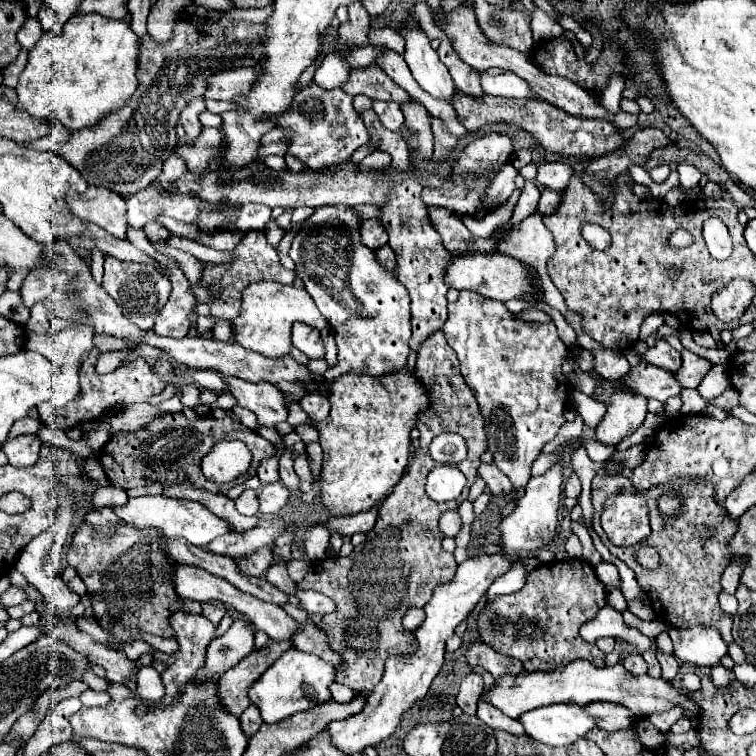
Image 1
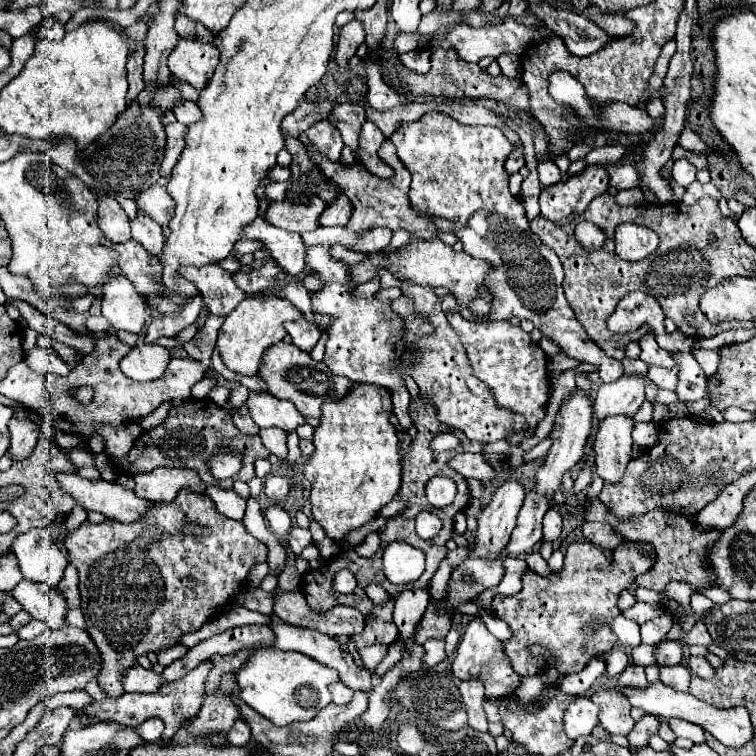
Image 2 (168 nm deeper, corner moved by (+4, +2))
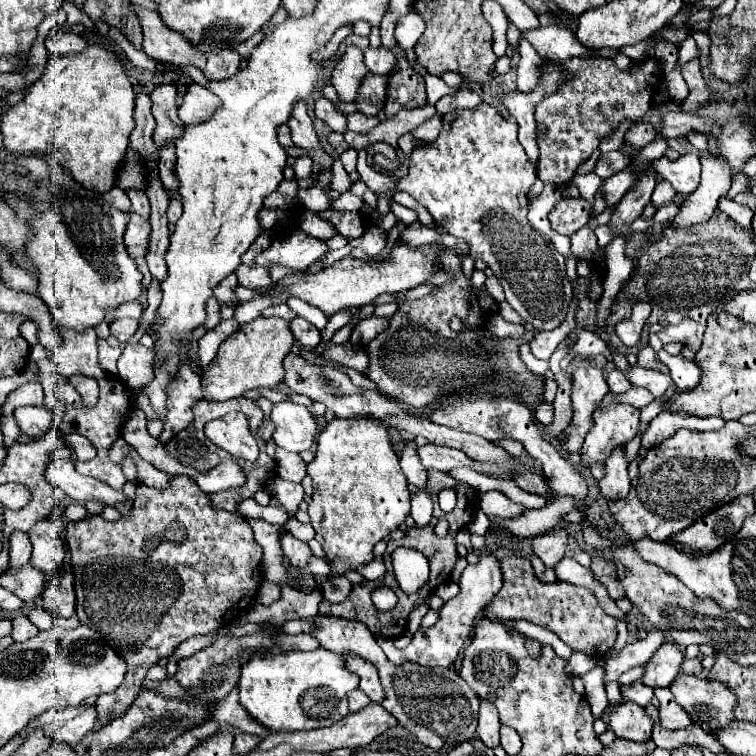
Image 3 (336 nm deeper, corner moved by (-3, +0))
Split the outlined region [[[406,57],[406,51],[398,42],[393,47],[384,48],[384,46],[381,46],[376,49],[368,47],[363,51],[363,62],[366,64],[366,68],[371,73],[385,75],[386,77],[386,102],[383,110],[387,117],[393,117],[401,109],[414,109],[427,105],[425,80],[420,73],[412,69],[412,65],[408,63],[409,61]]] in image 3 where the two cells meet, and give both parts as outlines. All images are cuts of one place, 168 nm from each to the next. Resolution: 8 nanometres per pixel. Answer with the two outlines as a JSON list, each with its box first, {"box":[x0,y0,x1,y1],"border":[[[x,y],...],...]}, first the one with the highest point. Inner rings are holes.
[{"box":[383,42,427,117],"border":[[[396,42],[396,45],[389,47],[389,51],[396,57],[396,70],[385,76],[387,80],[386,102],[383,107],[385,116],[393,117],[401,109],[425,107],[427,96],[424,78],[412,69],[401,44]]]},{"box":[363,46,396,75],"border":[[[381,46],[376,49],[368,47],[363,51],[363,62],[371,73],[385,75],[396,70],[396,57],[389,48]]]}]

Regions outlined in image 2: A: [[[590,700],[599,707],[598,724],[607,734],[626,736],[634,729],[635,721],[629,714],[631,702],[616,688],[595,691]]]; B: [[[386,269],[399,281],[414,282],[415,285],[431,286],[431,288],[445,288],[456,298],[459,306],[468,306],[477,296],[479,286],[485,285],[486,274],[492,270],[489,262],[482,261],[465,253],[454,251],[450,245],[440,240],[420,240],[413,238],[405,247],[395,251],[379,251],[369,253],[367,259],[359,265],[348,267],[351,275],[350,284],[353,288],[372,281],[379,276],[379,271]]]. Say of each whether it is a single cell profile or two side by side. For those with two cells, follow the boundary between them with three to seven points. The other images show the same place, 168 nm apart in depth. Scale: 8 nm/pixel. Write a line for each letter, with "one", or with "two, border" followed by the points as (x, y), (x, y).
A: one
B: one

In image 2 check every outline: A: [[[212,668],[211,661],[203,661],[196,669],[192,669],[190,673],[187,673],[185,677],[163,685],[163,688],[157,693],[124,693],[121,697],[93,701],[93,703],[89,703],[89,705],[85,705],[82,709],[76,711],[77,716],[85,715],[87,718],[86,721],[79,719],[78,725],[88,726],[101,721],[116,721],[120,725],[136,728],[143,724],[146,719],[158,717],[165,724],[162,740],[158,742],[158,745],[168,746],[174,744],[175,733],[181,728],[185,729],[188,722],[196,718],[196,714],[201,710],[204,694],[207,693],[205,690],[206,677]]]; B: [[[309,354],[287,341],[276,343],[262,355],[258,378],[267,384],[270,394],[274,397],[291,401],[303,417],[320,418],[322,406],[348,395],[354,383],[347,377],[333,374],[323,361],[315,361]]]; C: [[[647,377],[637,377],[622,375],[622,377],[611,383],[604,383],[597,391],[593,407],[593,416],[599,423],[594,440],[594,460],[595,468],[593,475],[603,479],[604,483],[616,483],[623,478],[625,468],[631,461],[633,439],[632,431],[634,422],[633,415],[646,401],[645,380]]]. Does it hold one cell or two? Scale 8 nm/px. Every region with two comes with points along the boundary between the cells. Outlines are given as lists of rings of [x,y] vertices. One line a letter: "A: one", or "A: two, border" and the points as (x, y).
A: one
B: one
C: two, border (631, 418), (625, 414), (614, 414), (598, 422)

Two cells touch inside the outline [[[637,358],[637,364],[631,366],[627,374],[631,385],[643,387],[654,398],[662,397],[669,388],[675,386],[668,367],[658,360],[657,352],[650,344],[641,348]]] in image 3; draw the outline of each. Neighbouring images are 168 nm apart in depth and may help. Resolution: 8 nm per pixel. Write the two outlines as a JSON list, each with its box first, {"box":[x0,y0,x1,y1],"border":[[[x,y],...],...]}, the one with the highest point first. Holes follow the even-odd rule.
[{"box":[637,344,669,374],"border":[[[650,344],[641,348],[637,358],[637,365],[639,367],[669,374],[668,367],[658,360],[657,352]]]},{"box":[627,364,675,398],"border":[[[637,364],[631,366],[627,379],[631,385],[643,387],[650,391],[654,398],[660,398],[669,388],[675,386],[670,374],[661,373],[659,371],[645,369]]]}]

